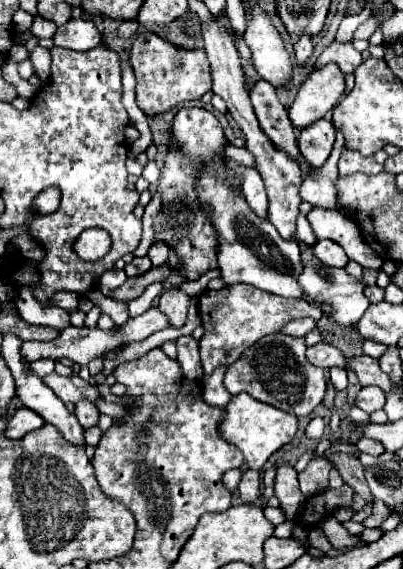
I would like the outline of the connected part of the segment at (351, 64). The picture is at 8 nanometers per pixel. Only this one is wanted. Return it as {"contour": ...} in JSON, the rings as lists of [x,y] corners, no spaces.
{"contour":[[[334,40],[318,58],[318,62],[314,64],[314,68],[318,68],[320,64],[328,64],[328,62],[338,62],[338,66],[342,68],[344,74],[354,72],[362,62],[362,54],[352,46],[352,42],[338,42]]]}

